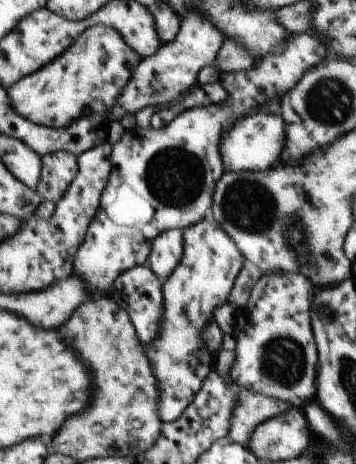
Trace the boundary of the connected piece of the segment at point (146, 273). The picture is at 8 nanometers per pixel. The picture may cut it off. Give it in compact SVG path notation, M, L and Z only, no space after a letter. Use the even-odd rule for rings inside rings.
M147 264L137 265L119 275L113 283L113 290L109 296L127 311L138 338L144 346L149 346L161 330L161 318L163 318L164 294L160 278L149 268Z

